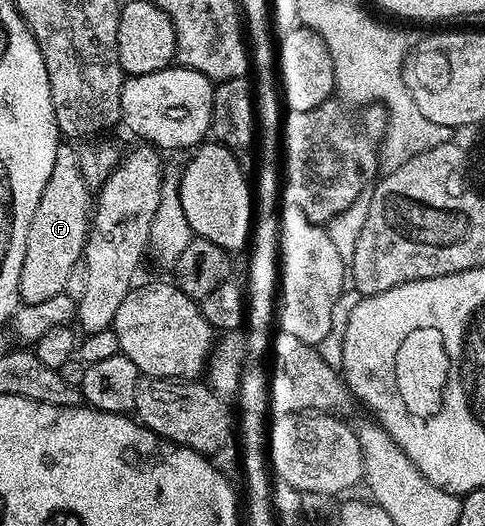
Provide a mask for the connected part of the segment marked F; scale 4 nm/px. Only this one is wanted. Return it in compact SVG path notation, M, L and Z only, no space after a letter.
M71 145L60 146L56 153L53 171L49 173L49 181L45 181L33 221L29 221L29 233L25 237L25 261L21 265L19 278L20 304L37 305L37 301L49 301L49 297L63 294L69 272L83 257L89 226L89 185L81 177L76 148L67 146Z

